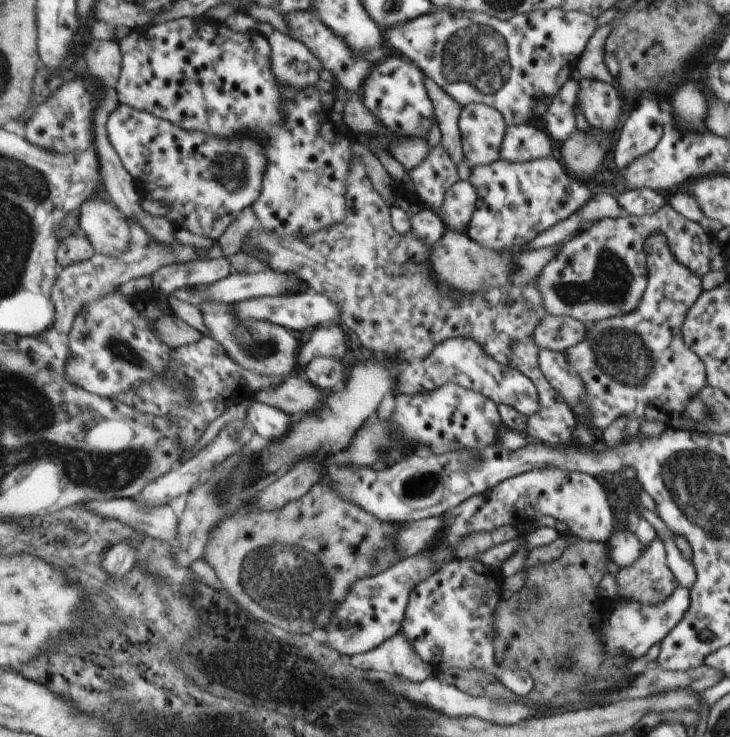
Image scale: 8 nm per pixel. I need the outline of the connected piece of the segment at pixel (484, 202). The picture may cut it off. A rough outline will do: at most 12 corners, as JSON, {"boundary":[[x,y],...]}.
{"boundary":[[552,156],[474,165],[465,234],[522,247],[591,196]]}

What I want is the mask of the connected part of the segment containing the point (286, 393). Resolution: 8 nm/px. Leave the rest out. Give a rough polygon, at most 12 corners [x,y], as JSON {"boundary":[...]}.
{"boundary":[[293,374],[254,399],[293,416],[315,410],[321,392]]}

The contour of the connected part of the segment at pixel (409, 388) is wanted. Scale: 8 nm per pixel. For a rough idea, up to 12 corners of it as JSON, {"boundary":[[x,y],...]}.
{"boundary":[[453,337],[401,364],[395,392],[445,383],[526,417],[539,408],[529,377],[477,341]]}

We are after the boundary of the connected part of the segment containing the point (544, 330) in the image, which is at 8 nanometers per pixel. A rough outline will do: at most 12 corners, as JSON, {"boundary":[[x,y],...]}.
{"boundary":[[545,314],[535,326],[539,350],[564,351],[578,343],[585,325]]}

